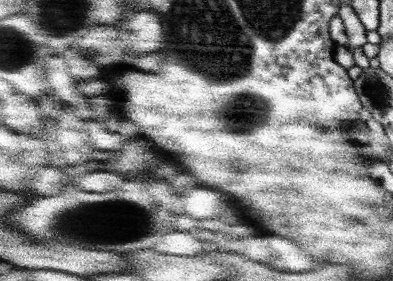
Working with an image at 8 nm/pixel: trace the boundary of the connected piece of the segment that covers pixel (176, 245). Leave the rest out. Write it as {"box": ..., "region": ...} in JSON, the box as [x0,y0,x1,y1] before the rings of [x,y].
{"box":[152,230,218,256],"region":[[[176,230],[162,235],[160,243],[152,247],[154,251],[176,256],[196,256],[207,253],[206,251],[216,251],[216,249],[218,249],[216,243],[206,241],[206,245],[202,245],[202,241],[194,239],[190,233],[180,233]]]}

